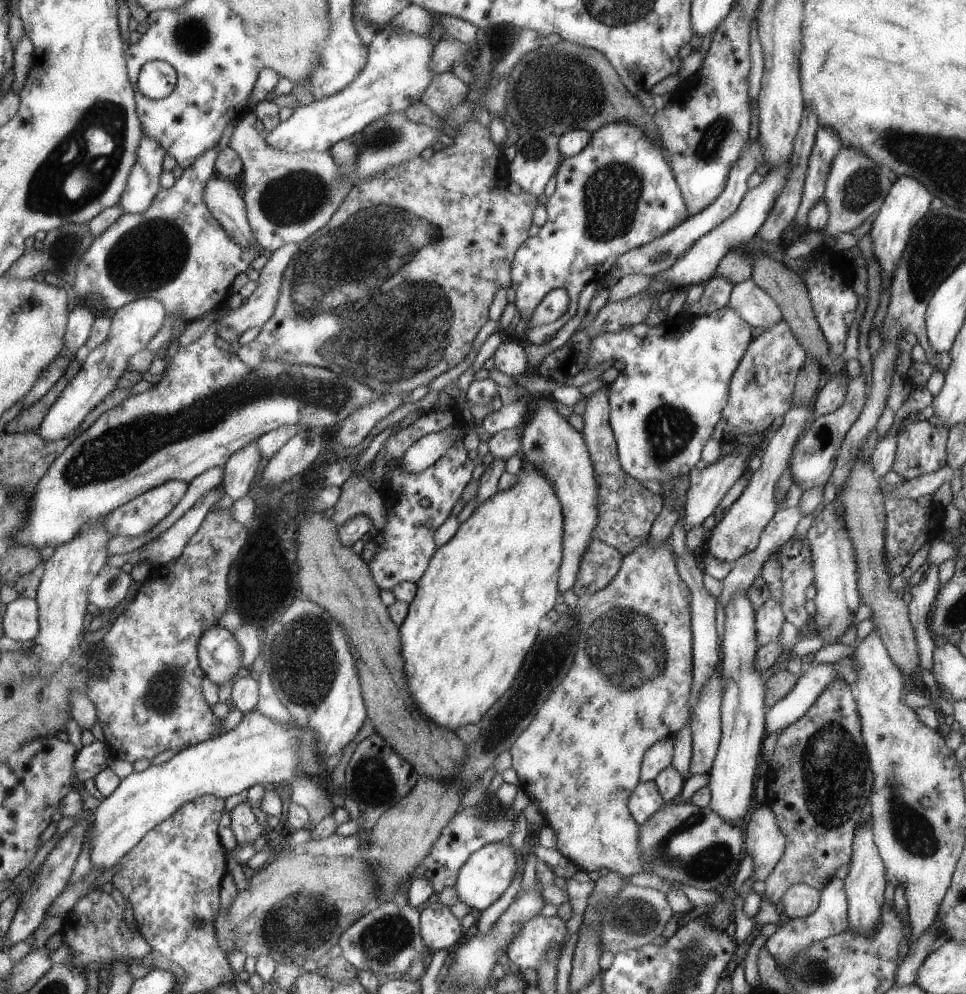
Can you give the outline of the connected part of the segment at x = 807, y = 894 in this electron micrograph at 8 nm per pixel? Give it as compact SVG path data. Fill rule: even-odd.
M791 884L786 892L783 892L780 902L783 911L789 919L808 916L817 909L820 891L807 886L807 884Z

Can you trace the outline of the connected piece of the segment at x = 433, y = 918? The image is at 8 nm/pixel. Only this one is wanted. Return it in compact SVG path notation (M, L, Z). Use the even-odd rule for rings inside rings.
M438 902L421 910L418 930L429 955L434 954L435 950L448 949L461 936L459 919L451 914L449 907Z

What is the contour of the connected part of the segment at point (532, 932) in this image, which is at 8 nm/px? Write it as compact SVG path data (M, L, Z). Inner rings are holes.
M537 915L527 920L527 924L523 924L523 928L513 936L505 956L519 970L528 968L537 972L535 970L537 962L551 944L559 946L560 956L565 936L567 936L567 924L559 916L543 918Z

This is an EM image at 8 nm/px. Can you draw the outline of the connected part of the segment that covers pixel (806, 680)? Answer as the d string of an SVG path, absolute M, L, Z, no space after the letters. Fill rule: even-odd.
M851 655L846 658L841 658L841 660L833 662L833 664L825 664L825 662L812 664L810 663L810 659L812 658L808 657L804 660L803 674L797 678L795 686L793 686L779 702L775 702L775 704L768 709L769 712L767 712L766 715L767 735L772 732L779 732L779 730L783 731L789 724L793 724L797 718L801 718L805 710L815 702L817 694L821 692L829 682L833 682L833 678L835 678L835 680L843 680L843 682L847 682L849 685L855 680L853 666L851 666Z

